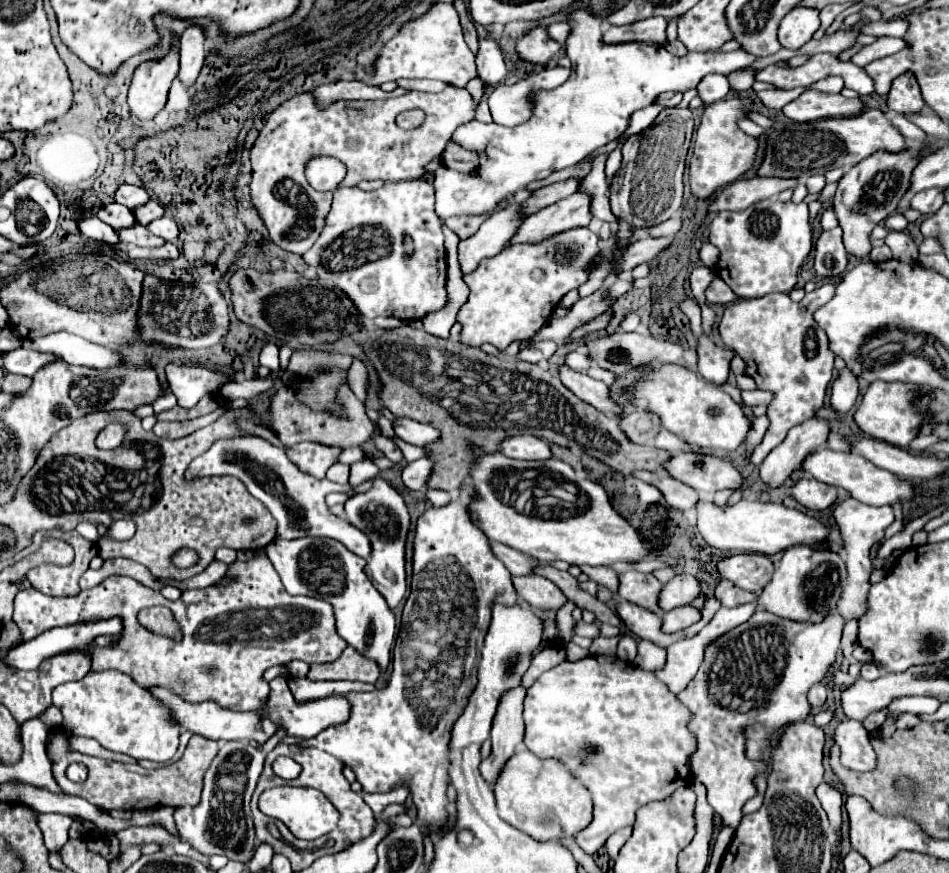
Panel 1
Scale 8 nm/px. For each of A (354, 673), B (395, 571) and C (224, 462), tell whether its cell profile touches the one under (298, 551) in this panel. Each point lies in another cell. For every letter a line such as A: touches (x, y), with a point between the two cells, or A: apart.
A: touches (366, 656)
B: touches (375, 587)
C: touches (328, 537)

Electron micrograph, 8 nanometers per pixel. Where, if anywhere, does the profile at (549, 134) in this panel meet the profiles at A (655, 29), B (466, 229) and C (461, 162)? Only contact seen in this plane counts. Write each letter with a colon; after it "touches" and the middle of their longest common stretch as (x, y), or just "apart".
A: touches (630, 42)
B: touches (468, 214)
C: touches (455, 170)

